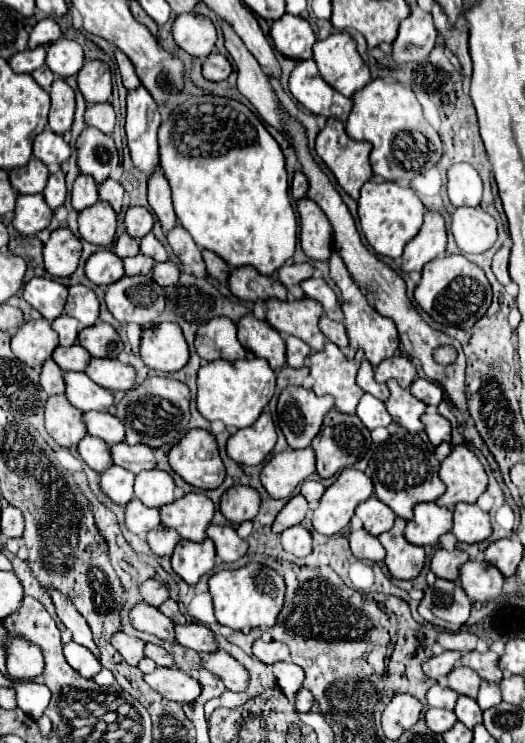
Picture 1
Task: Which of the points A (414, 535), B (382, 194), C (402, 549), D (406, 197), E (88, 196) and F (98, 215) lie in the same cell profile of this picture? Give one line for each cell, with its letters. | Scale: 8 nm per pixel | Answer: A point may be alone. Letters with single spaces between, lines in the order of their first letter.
A
B D
C
E
F

